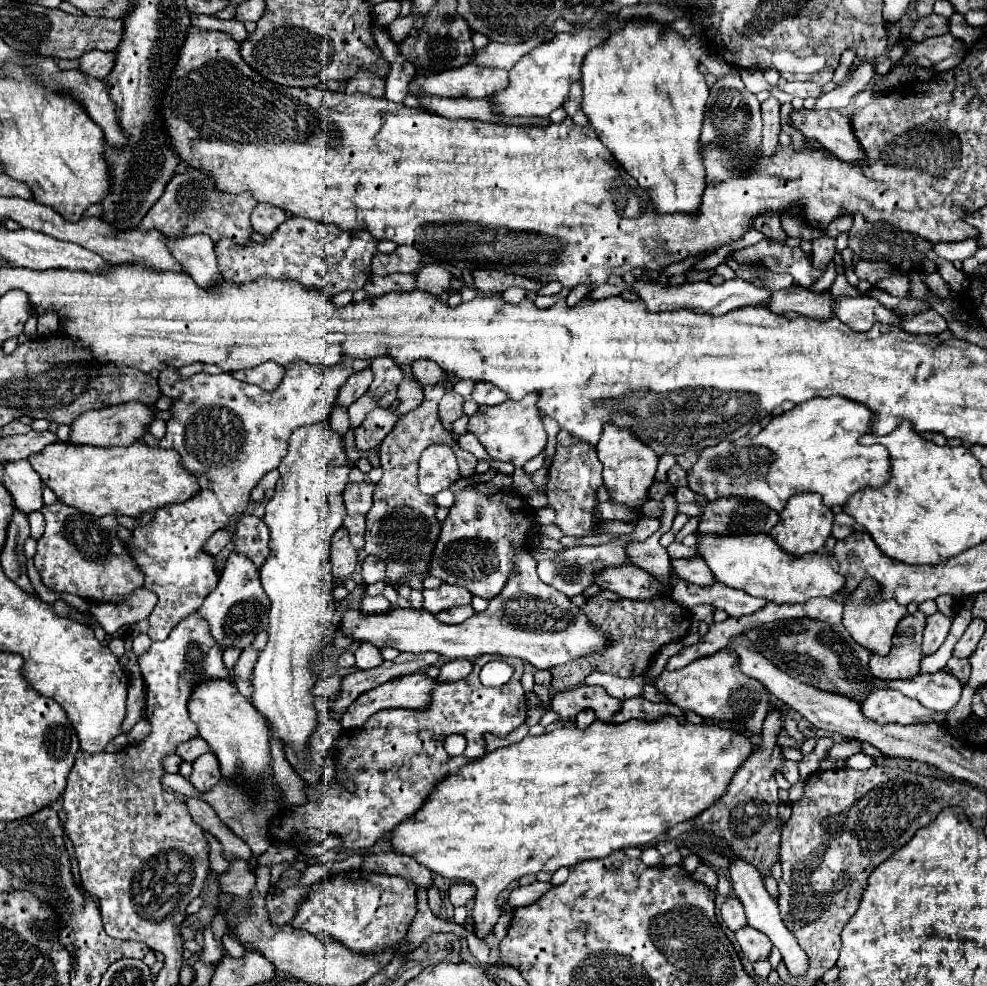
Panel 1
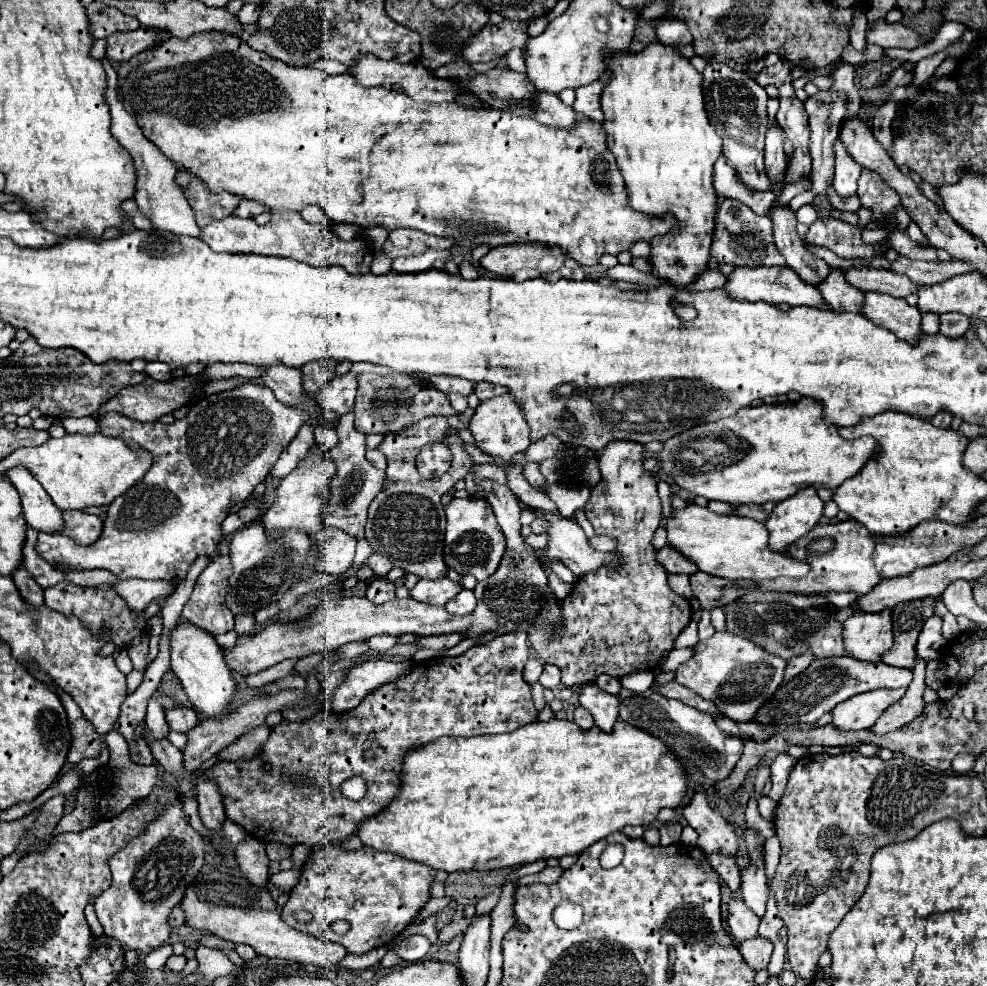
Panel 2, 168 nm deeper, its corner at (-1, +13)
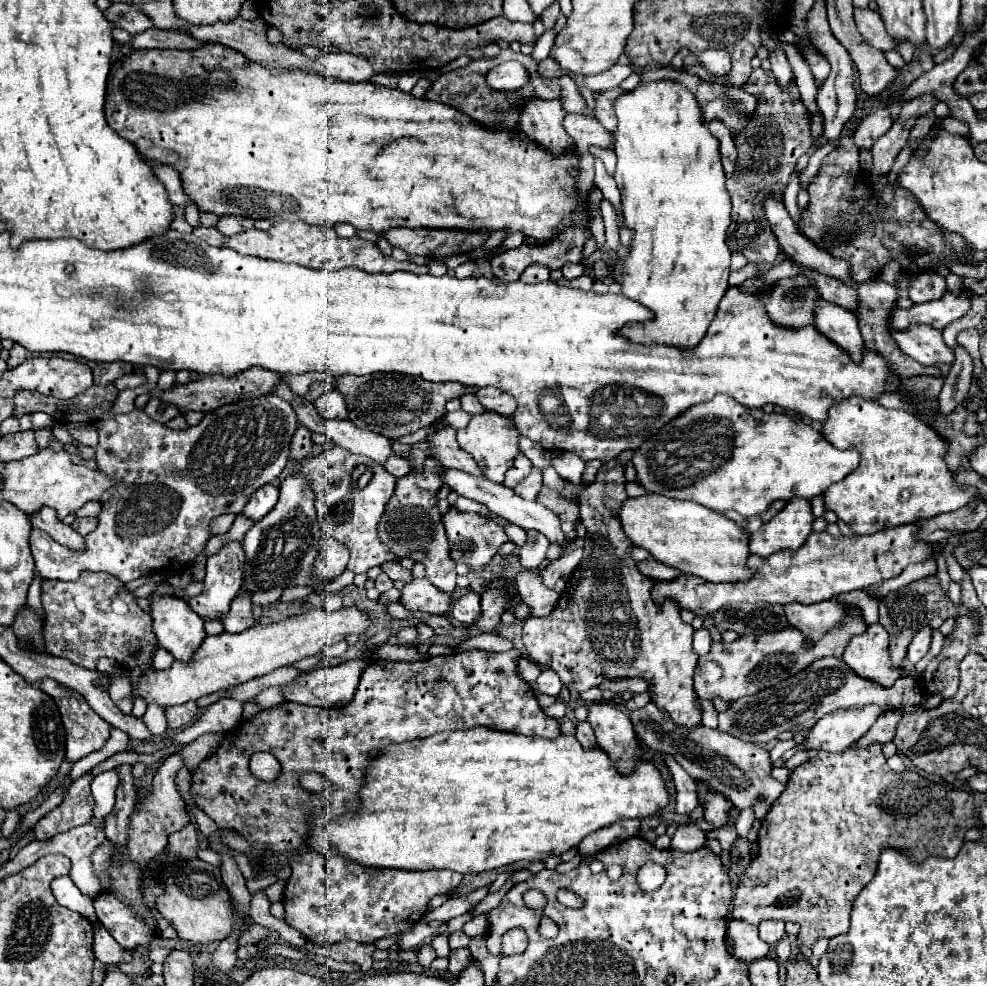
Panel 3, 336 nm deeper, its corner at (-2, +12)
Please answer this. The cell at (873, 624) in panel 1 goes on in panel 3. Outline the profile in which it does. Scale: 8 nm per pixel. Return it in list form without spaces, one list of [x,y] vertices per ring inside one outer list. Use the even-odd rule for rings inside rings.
[[[880,623],[868,625],[862,635],[850,639],[842,659],[854,673],[890,687],[900,677],[900,669],[890,661],[888,643],[890,635]]]

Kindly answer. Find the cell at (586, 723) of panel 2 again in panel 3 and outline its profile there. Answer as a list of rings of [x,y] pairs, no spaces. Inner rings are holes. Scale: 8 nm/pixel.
[[[582,721],[576,725],[576,739],[584,745],[584,747],[592,747],[596,743],[596,737],[592,733],[592,727],[588,721]]]

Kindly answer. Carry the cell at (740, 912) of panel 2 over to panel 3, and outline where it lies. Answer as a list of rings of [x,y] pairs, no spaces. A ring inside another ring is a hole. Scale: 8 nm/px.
[[[730,919],[728,923],[726,945],[734,957],[746,963],[770,953],[770,945],[758,937],[758,927],[736,919]]]

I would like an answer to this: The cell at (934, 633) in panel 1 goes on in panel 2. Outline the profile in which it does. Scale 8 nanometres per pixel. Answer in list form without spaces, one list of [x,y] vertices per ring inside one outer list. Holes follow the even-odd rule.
[[[931,616],[919,638],[917,638],[917,646],[915,646],[915,652],[917,652],[917,658],[925,660],[925,662],[931,662],[931,660],[937,660],[941,656],[941,650],[945,648],[947,640],[941,636],[941,618],[939,616]]]

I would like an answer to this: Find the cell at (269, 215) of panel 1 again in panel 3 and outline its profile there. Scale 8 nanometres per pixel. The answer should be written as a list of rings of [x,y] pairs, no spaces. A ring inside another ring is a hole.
[[[224,215],[216,225],[216,229],[220,229],[220,233],[224,233],[224,235],[234,235],[234,233],[240,233],[240,231],[246,231],[252,227],[254,227],[254,219],[232,217],[232,215]]]

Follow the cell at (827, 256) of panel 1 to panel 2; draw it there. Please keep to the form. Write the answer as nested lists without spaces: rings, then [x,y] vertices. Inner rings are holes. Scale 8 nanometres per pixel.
[[[817,92],[805,102],[805,110],[809,114],[809,124],[811,124],[811,156],[813,156],[811,180],[813,180],[813,192],[817,192],[815,206],[819,206],[819,218],[829,218],[831,204],[827,198],[827,184],[831,182],[833,164],[835,164],[831,144],[839,138],[841,124],[845,122],[845,100],[837,92]]]

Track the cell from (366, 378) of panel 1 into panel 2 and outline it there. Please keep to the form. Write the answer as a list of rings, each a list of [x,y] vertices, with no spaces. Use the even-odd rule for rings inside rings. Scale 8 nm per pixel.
[[[349,372],[341,378],[333,378],[331,382],[327,382],[327,386],[317,396],[317,404],[323,410],[331,410],[331,412],[343,416],[343,414],[351,412],[355,392],[357,392],[357,380]]]

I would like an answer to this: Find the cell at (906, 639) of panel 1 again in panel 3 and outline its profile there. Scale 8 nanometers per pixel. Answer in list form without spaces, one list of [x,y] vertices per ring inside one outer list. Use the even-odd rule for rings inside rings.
[[[926,577],[920,581],[914,581],[898,591],[888,593],[886,597],[880,599],[880,623],[886,627],[886,631],[890,633],[890,657],[892,663],[896,667],[902,667],[908,645],[912,643],[912,637],[920,631],[920,627],[928,625],[934,617],[958,617],[958,615],[968,615],[970,611],[962,605],[962,607],[954,607],[950,603],[950,599],[944,595],[938,577]]]

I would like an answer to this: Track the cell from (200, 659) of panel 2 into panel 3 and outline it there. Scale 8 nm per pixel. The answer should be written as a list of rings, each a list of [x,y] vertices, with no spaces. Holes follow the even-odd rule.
[[[150,597],[154,633],[158,645],[174,655],[176,661],[188,663],[206,639],[204,619],[200,619],[184,599]]]

